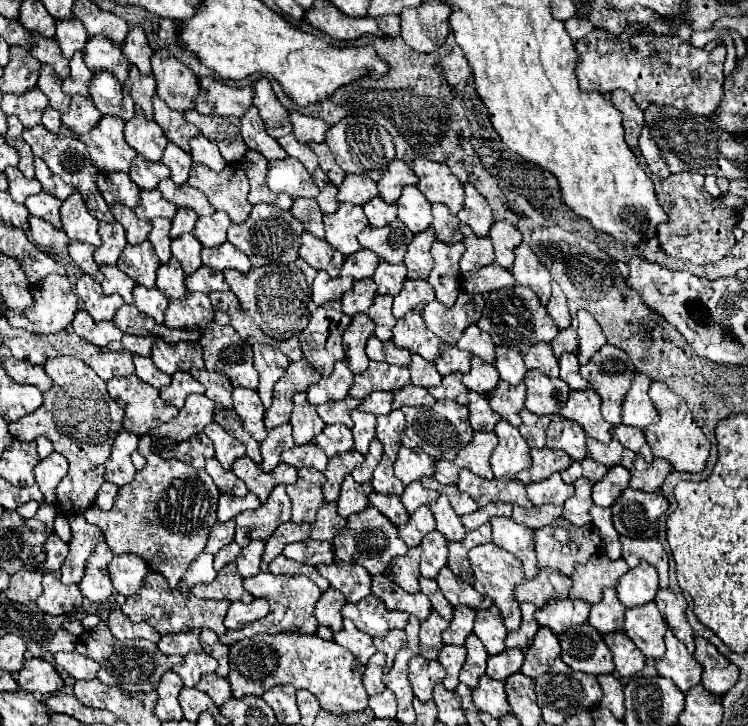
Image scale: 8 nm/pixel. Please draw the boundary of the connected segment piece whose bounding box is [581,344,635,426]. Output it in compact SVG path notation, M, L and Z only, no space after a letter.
M605 344L585 366L581 366L581 376L601 396L601 414L605 420L613 426L619 426L621 404L635 376L635 366L627 352Z

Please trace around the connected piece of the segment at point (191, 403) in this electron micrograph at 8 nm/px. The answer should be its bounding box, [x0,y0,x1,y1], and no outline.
[153,394,213,442]

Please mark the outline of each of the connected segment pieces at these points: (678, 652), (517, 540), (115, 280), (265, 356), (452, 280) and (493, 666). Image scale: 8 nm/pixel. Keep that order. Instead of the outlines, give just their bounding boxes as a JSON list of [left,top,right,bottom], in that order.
[[655,630,703,692],[491,518,539,578],[101,266,135,304],[251,344,289,408],[429,240,463,308],[487,648,523,680]]

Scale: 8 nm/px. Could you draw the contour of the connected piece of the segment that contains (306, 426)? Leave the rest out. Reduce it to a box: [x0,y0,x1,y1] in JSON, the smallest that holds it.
[289,392,325,444]

